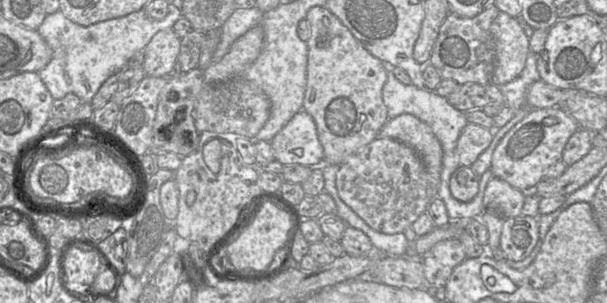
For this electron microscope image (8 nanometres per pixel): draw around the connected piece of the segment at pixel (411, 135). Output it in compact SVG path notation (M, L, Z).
M412 114L389 119L377 137L389 137L413 148L421 157L438 193L442 171L443 149L432 129Z

